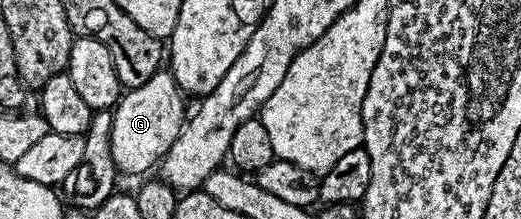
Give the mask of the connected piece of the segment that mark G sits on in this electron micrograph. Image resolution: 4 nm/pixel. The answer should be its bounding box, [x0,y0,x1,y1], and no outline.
[112,69,185,175]

